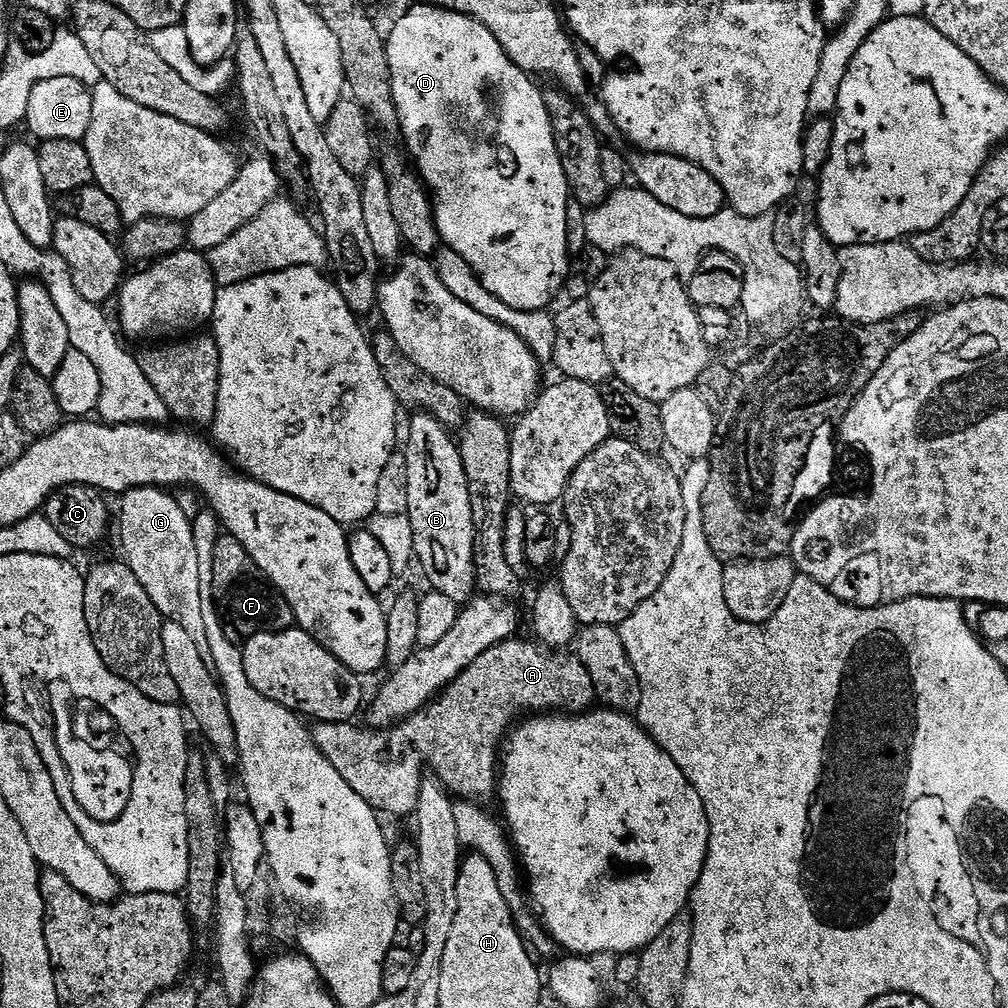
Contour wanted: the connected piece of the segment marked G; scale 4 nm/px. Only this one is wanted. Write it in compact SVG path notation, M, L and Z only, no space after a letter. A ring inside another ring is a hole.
M155 485L132 488L121 500L122 514L118 516L118 524L120 520L120 538L128 567L134 570L135 577L165 619L185 627L198 650L206 656L206 664L213 666L203 620L201 570L191 517L185 514L171 493Z

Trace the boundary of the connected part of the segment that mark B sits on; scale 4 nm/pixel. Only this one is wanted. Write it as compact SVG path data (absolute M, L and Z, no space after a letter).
M417 411L416 416L408 424L408 445L402 448L402 455L406 458L408 469L410 470L410 506L408 507L408 517L410 518L410 526L414 526L414 550L416 551L416 560L418 564L424 567L424 576L429 580L431 591L446 594L446 598L450 598L458 606L464 606L473 599L476 587L476 527L474 526L474 514L470 506L470 486L468 485L468 475L464 469L462 462L462 454L460 453L460 445L452 436L453 433L444 427L442 422L438 422L438 418L434 418L428 412Z

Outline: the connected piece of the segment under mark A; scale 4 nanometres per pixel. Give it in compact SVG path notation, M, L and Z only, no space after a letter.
M520 639L503 640L474 658L474 662L470 662L470 666L466 666L466 670L462 670L462 674L458 674L458 678L454 678L454 682L428 707L393 727L373 730L371 727L359 728L356 722L320 722L311 729L312 737L322 754L326 754L330 764L338 770L338 774L350 782L354 794L363 798L377 813L389 812L392 816L408 817L415 813L420 787L426 779L424 764L429 764L436 771L433 773L453 797L487 802L491 796L493 799L498 788L498 761L502 756L502 745L517 721L529 714L583 714L597 703L594 678L579 655L572 653L571 656L571 651L553 650L543 643L531 644L528 640Z

